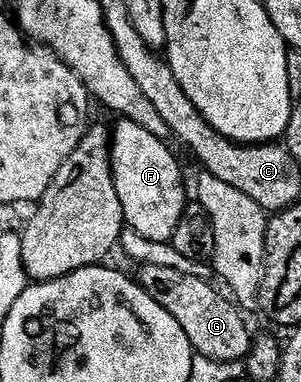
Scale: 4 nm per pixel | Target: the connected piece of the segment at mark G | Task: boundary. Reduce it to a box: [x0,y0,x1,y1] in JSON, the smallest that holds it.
[137,264,252,363]

